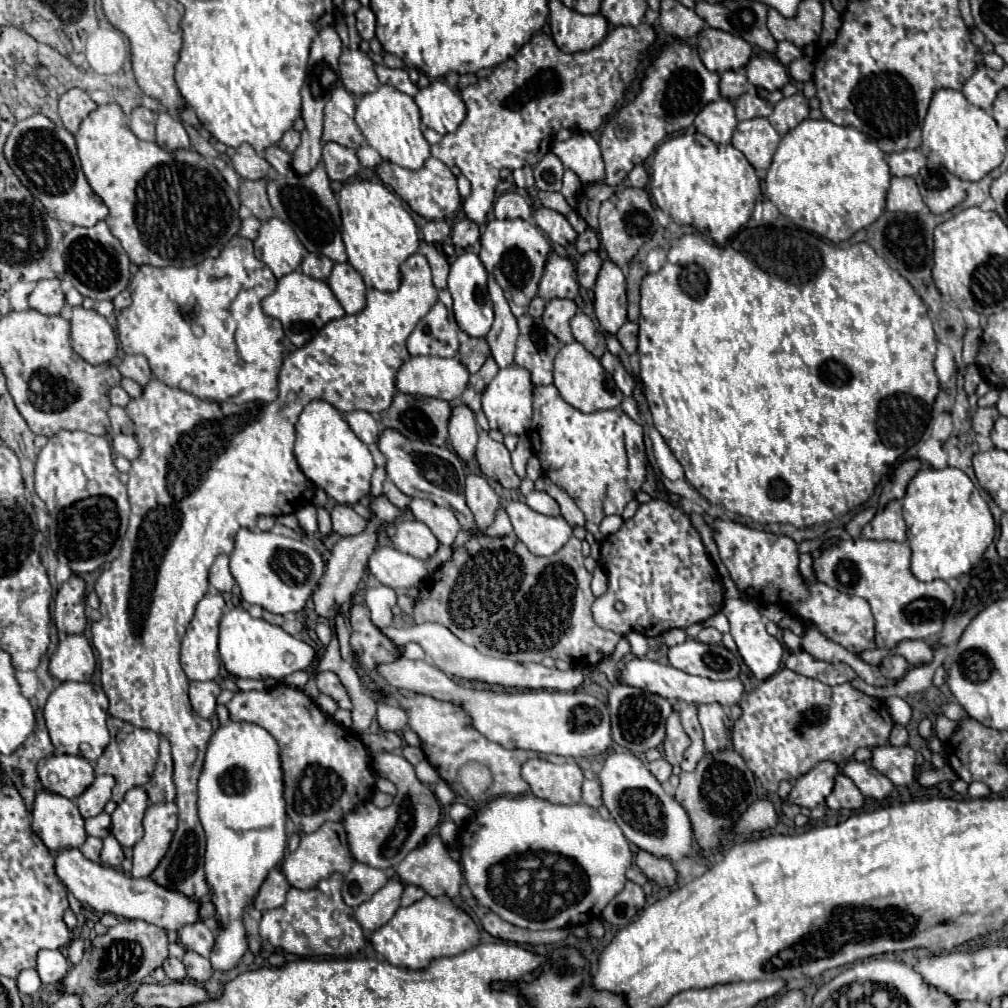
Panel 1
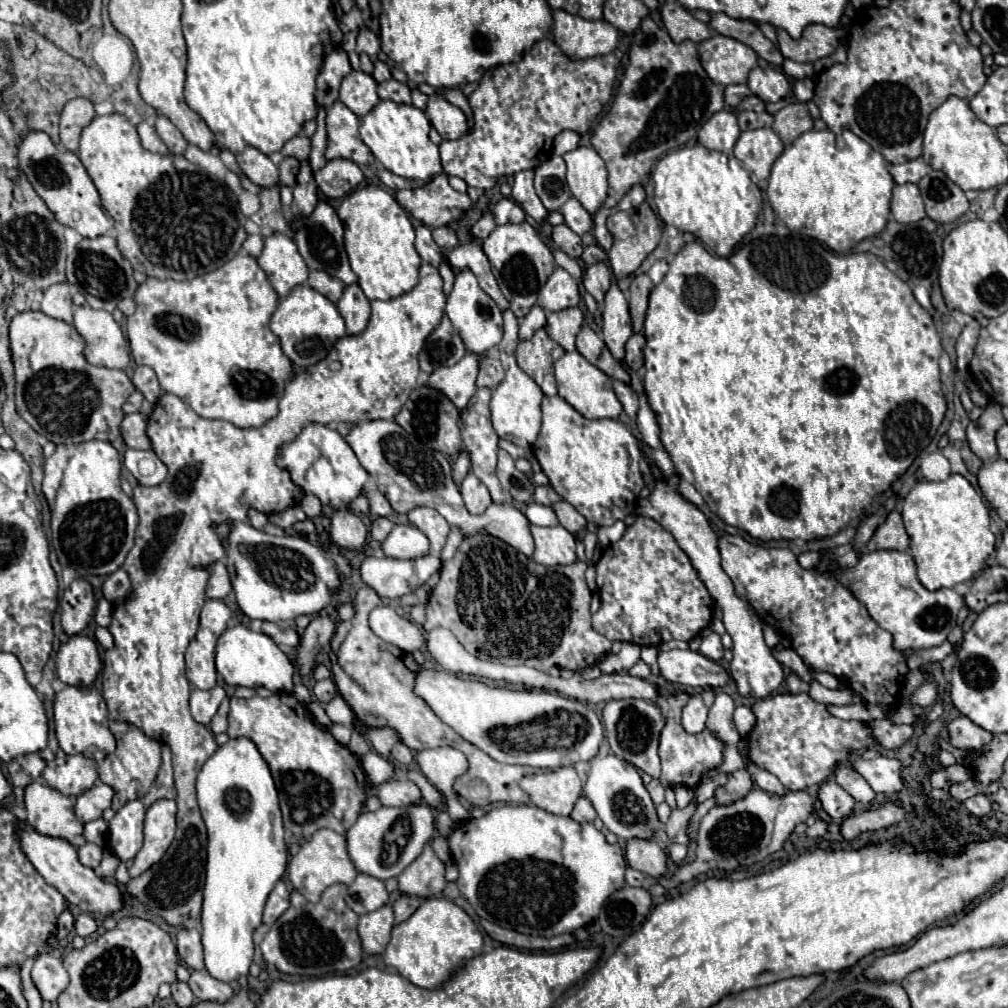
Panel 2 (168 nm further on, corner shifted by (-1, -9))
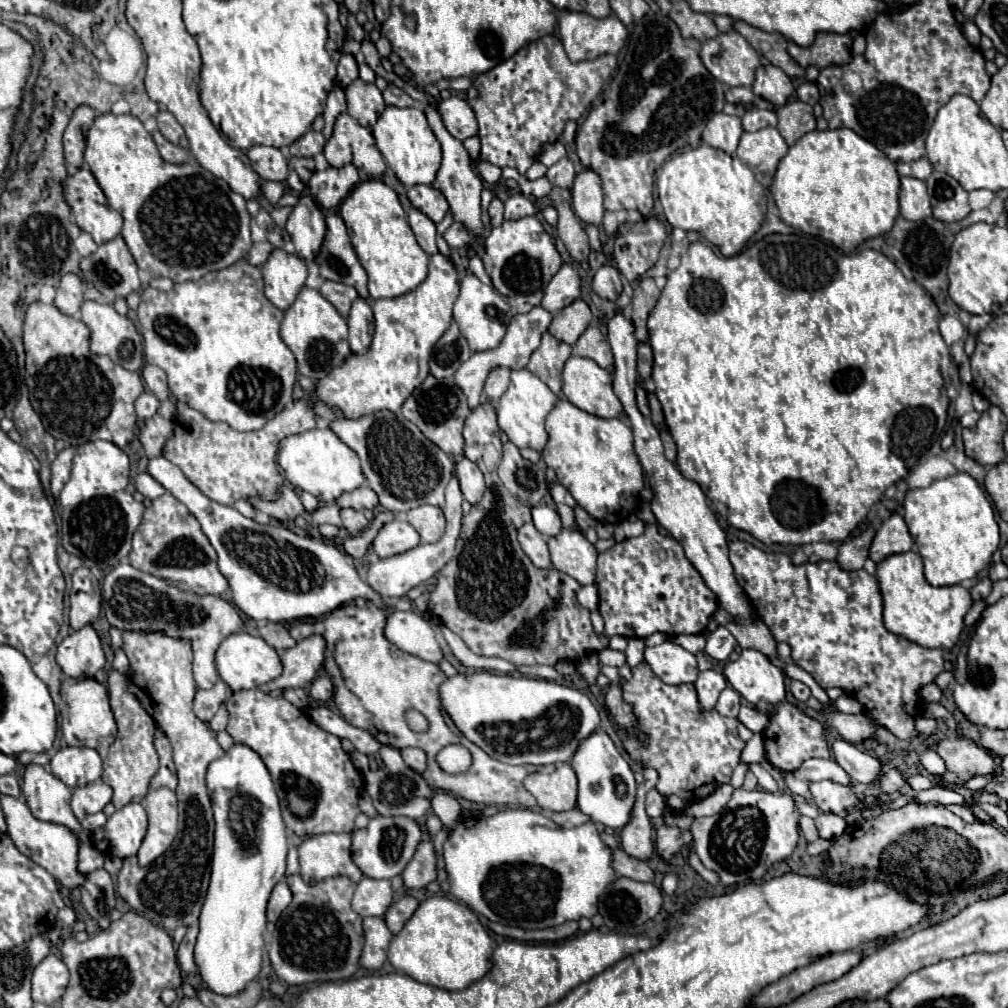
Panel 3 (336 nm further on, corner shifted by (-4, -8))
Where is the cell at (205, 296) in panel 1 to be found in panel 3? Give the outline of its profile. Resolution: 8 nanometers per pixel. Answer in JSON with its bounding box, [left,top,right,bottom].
[136,258,298,432]

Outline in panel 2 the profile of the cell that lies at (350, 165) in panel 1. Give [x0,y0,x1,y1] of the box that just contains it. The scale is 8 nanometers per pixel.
[313,159,361,199]

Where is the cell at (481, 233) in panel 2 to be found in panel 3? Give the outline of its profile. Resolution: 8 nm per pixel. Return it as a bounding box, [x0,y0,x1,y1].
[488,198,504,228]

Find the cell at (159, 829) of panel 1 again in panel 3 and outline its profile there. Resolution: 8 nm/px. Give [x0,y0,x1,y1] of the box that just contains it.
[138,788,178,866]

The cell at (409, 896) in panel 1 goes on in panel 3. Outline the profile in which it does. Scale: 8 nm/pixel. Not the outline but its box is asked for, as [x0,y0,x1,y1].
[384,896,418,934]

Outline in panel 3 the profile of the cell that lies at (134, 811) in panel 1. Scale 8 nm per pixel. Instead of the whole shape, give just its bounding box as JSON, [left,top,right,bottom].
[92,802,146,858]

